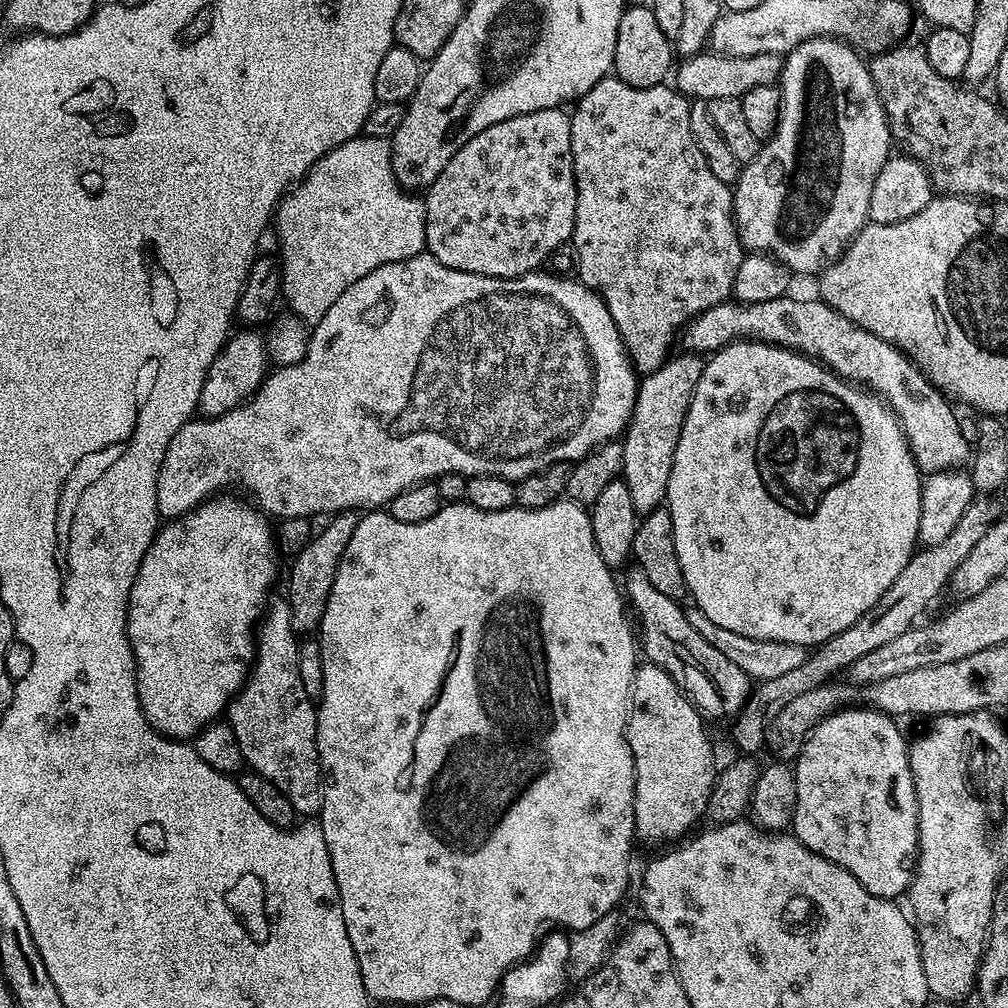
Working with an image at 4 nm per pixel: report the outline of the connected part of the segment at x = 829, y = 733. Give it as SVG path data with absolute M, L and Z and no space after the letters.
M853 706L842 708L839 712L832 712L825 720L820 721L806 739L801 743L800 754L794 761L794 771L796 774L796 809L792 811L791 831L802 843L814 854L850 870L870 894L885 898L900 898L907 893L909 886L912 885L912 877L916 874L916 857L920 855L918 846L918 798L916 797L916 787L914 786L914 774L910 770L910 758L908 750L909 741L904 741L904 736L900 733L900 728L895 719L887 716L884 712L878 712L874 708L867 706Z

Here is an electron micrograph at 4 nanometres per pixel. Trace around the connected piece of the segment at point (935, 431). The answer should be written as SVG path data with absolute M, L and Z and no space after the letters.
M785 294L778 298L770 298L770 302L725 302L698 314L688 321L683 329L684 344L689 353L711 354L719 352L727 344L735 344L737 340L760 340L764 344L777 344L779 348L789 348L792 352L801 352L803 356L810 356L813 360L819 360L825 368L842 379L857 386L863 386L867 391L877 395L891 408L892 413L900 422L900 429L904 431L904 437L916 459L916 465L921 473L931 474L934 472L951 472L959 469L960 464L969 459L969 437L958 430L958 412L947 404L945 393L937 388L917 364L913 364L905 352L900 351L890 342L878 338L878 334L870 334L870 330L862 330L850 318L836 312L831 306L825 304L819 298L813 300L795 300L792 294Z

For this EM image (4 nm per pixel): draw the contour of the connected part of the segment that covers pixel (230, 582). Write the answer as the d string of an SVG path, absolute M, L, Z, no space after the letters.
M217 494L213 496L211 500L206 500L203 504L199 504L193 512L187 512L185 516L177 516L169 519L167 523L157 531L156 537L152 540L152 544L146 550L146 554L142 558L142 566L138 566L138 574L134 578L134 586L128 595L128 641L132 647L134 662L136 663L136 689L138 690L140 712L146 718L146 722L150 722L150 726L155 732L160 733L161 736L170 740L183 740L185 742L191 741L205 728L205 726L212 723L214 720L221 719L221 717L225 715L228 705L232 703L236 693L243 688L244 683L248 680L248 673L252 670L252 662L256 658L256 637L258 635L258 625L270 603L270 597L273 595L273 593L271 594L272 583L276 580L276 556L278 557L278 540L274 535L273 525L271 528L271 526L268 525L268 523L270 523L269 517L265 515L265 513L261 512L259 508L249 503L247 499L244 499L245 501L235 500L234 497L228 495L232 494Z

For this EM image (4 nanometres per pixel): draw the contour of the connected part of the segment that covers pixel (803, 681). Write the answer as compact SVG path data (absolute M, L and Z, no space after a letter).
M980 494L973 499L970 506L966 506L966 514L958 520L958 526L938 544L921 547L913 552L910 562L906 562L906 570L894 578L894 586L854 622L854 626L846 626L842 634L830 638L826 643L819 645L807 658L798 670L790 670L779 678L759 681L751 689L748 700L741 707L739 713L734 717L736 725L732 728L732 740L741 748L741 753L756 754L759 748L763 749L766 744L768 727L778 714L782 714L783 708L790 703L793 698L799 698L806 694L806 690L814 690L818 686L831 681L839 674L847 673L850 662L858 662L870 650L878 650L878 646L886 646L898 634L906 634L921 619L920 615L939 598L944 592L944 587L949 587L954 570L962 566L966 554L974 550L974 545L985 537L996 522L1000 520L1002 506L988 494Z

